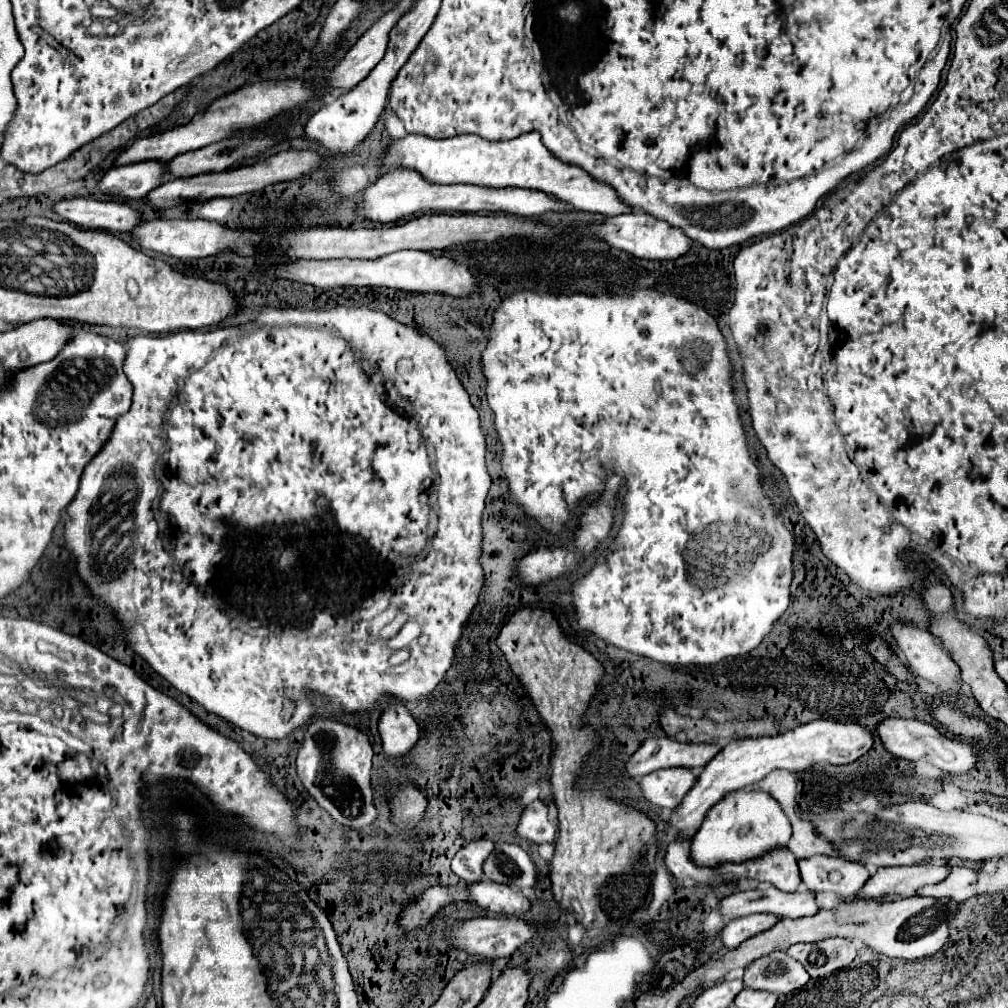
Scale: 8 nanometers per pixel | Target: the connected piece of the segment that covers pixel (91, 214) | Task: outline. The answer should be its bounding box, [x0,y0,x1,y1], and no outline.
[53,197,141,233]

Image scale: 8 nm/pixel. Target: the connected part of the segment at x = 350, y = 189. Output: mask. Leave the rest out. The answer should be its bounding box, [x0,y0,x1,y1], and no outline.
[327,133,631,217]

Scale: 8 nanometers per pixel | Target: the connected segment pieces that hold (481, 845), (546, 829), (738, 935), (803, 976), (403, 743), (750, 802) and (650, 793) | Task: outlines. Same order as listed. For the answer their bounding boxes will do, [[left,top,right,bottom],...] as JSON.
[[451,839,493,883],[515,799,557,845],[721,915,779,949],[743,951,809,995],[379,701,421,759],[691,791,791,867],[639,769,697,809]]

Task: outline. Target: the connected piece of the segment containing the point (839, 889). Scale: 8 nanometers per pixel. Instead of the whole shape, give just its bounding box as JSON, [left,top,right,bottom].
[797,855,869,899]

